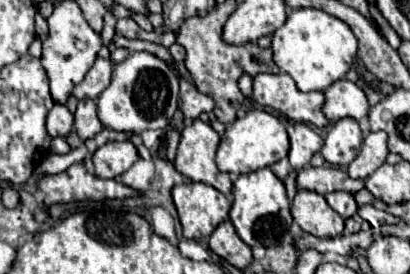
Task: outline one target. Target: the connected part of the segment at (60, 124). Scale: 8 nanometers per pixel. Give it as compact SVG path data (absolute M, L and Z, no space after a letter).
M54 104L46 118L46 130L50 136L66 136L72 130L74 116L64 104Z

